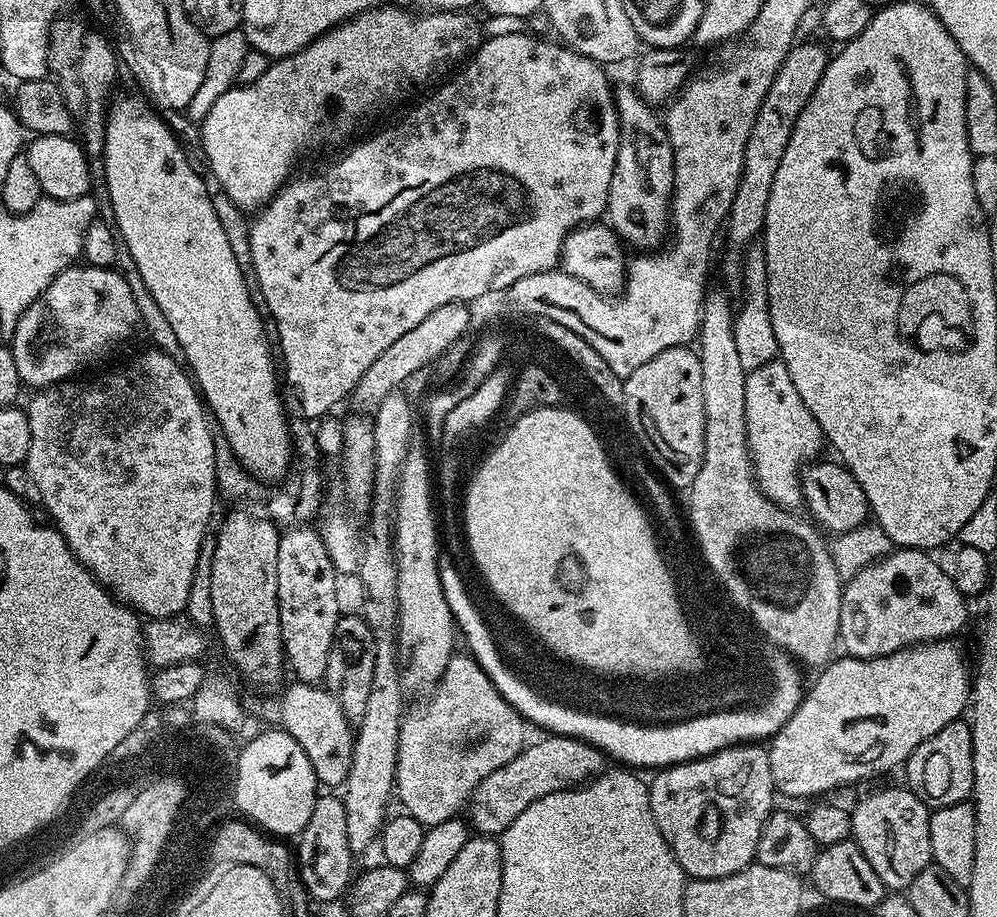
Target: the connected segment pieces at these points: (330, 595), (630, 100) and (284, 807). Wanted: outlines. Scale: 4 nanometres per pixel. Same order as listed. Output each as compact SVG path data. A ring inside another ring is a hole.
M312 526L289 527L281 531L278 542L278 618L282 626L282 642L287 667L301 684L320 684L326 674L326 658L334 642L334 626L342 615L340 596L336 593L336 567L330 562L330 554L319 531Z
M617 87L614 95L620 141L608 191L606 220L623 243L636 246L638 250L652 250L665 241L670 228L674 154L663 119L635 87Z
M283 730L276 732L260 732L248 745L239 749L243 760L240 760L239 779L236 782L236 791L240 804L244 804L245 817L253 825L259 826L265 833L276 838L299 837L300 831L310 822L310 810L314 810L314 802L318 795L318 781L314 770L310 766L310 758L306 758L306 750L294 742L290 734Z

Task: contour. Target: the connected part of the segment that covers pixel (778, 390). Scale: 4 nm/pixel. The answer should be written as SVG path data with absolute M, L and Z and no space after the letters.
M779 358L766 362L766 366L758 366L758 370L748 373L746 378L746 434L748 435L748 451L752 454L752 460L776 458L776 472L766 472L762 468L754 469L756 483L759 484L760 489L775 504L780 504L789 510L799 509L802 504L802 469L819 457L816 455L826 448L826 441L822 426L818 426L814 414L810 414L806 402L802 402L790 378L790 370L786 370L784 361Z

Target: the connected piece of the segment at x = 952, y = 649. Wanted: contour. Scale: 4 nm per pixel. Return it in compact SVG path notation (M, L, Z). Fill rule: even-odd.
M949 638L946 640L932 640L928 644L914 644L910 648L903 648L902 650L898 650L894 654L890 654L889 656L879 656L878 658L870 658L869 660L859 660L858 658L854 658L850 655L845 655L843 657L844 660L839 660L839 658L833 659L831 663L827 665L823 669L824 672L821 674L820 677L817 678L816 681L811 681L810 687L804 693L804 700L798 706L798 710L796 713L791 716L790 719L786 722L786 726L782 726L782 730L778 730L776 735L771 737L770 743L767 745L768 749L768 757L770 758L770 770L772 771L772 782L777 793L780 792L784 796L816 796L812 798L820 798L823 792L832 792L835 788L840 788L843 784L856 784L859 780L868 780L871 776L880 776L883 772L888 772L891 768L899 769L901 765L903 765L909 758L910 754L913 750L915 750L918 746L922 746L922 742L926 742L926 738L930 738L934 734L938 734L938 730L942 730L942 726L946 726L950 722L954 722L955 720L961 719L965 715L966 709L969 707L970 704L970 697L972 694L972 681L974 679L973 673L970 671L970 664L967 664L964 661L964 652L962 649L956 645L957 641L955 639Z

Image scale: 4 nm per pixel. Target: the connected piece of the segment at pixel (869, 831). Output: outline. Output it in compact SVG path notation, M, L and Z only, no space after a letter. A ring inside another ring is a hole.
M880 788L857 802L852 813L852 835L856 845L866 854L866 862L874 866L874 874L882 878L885 889L907 890L923 868L933 863L930 846L930 809L911 788Z

